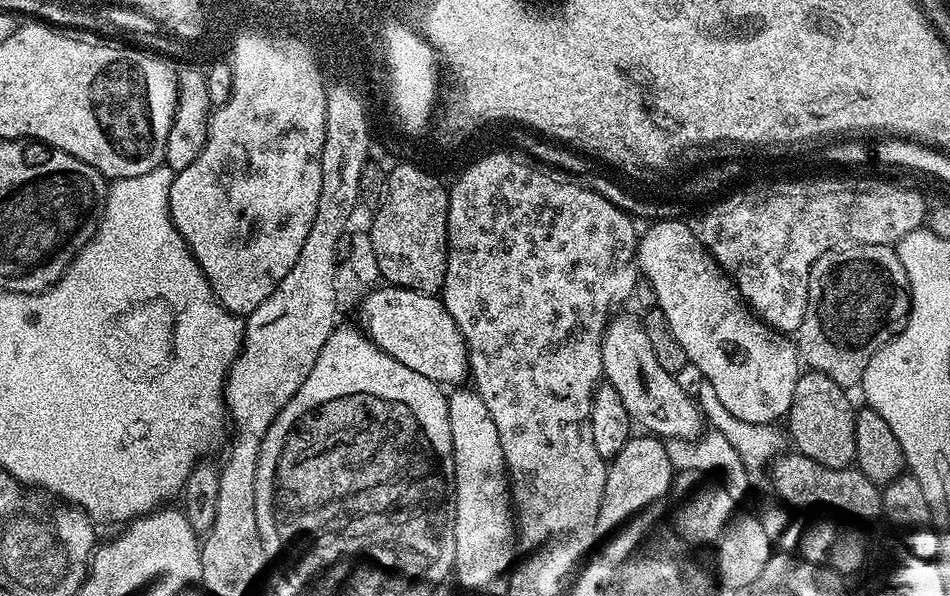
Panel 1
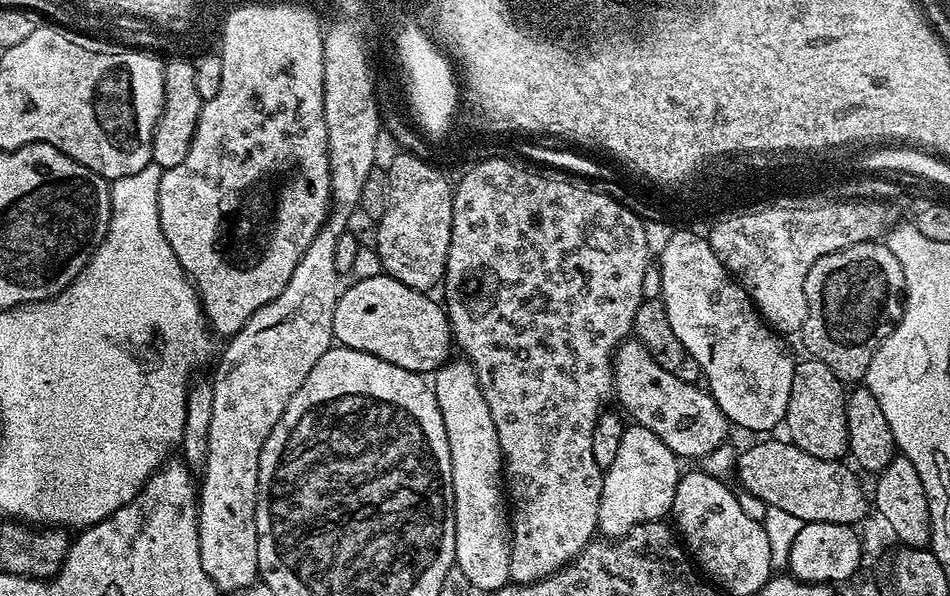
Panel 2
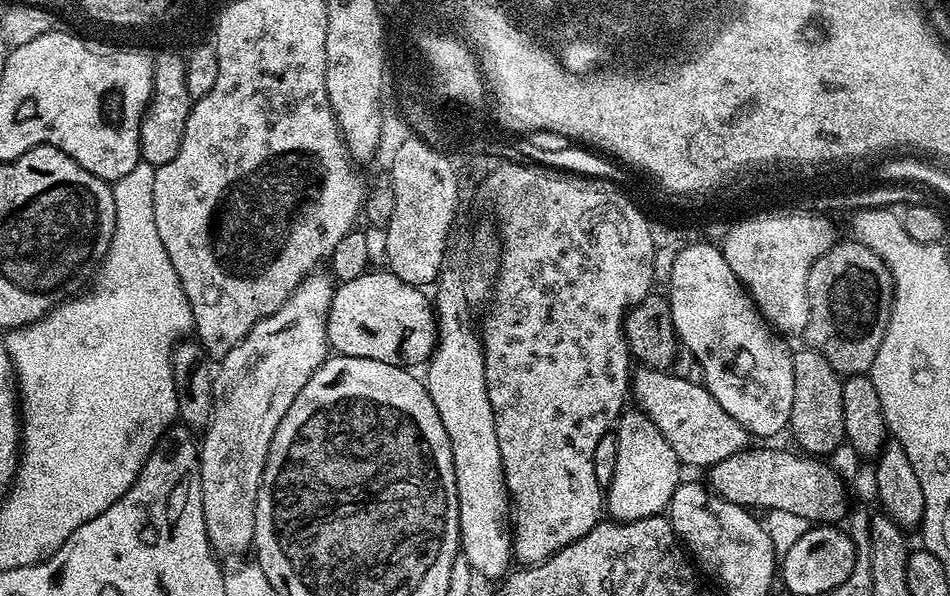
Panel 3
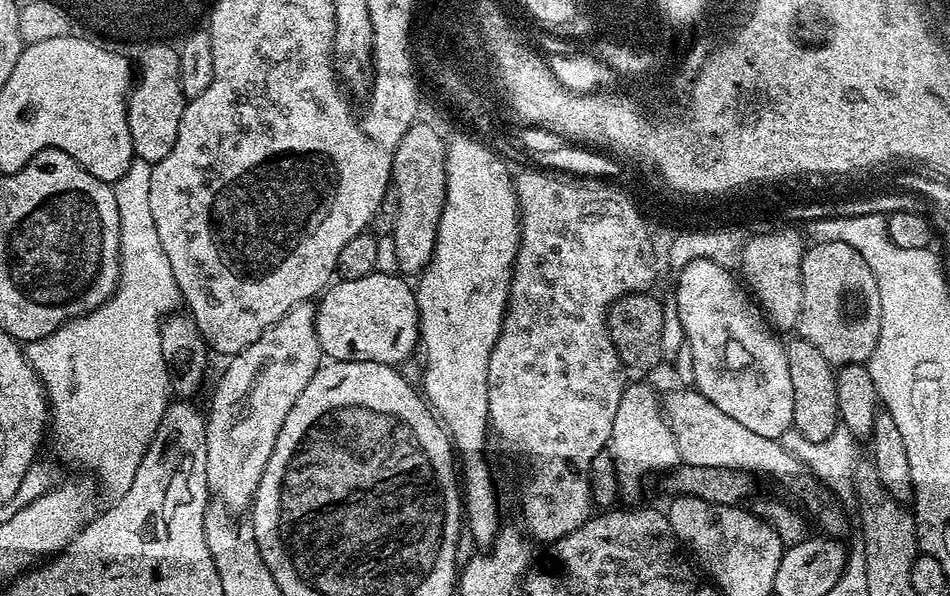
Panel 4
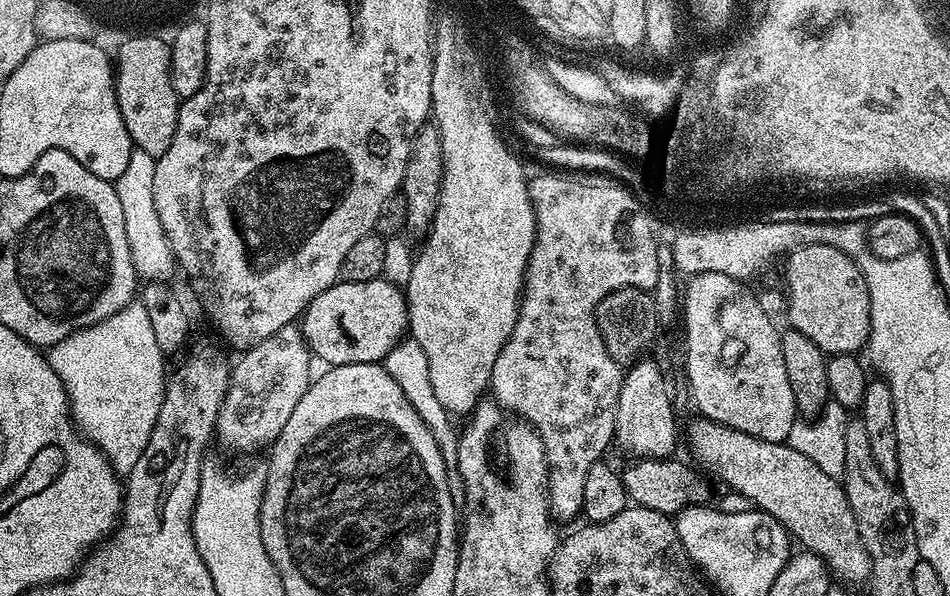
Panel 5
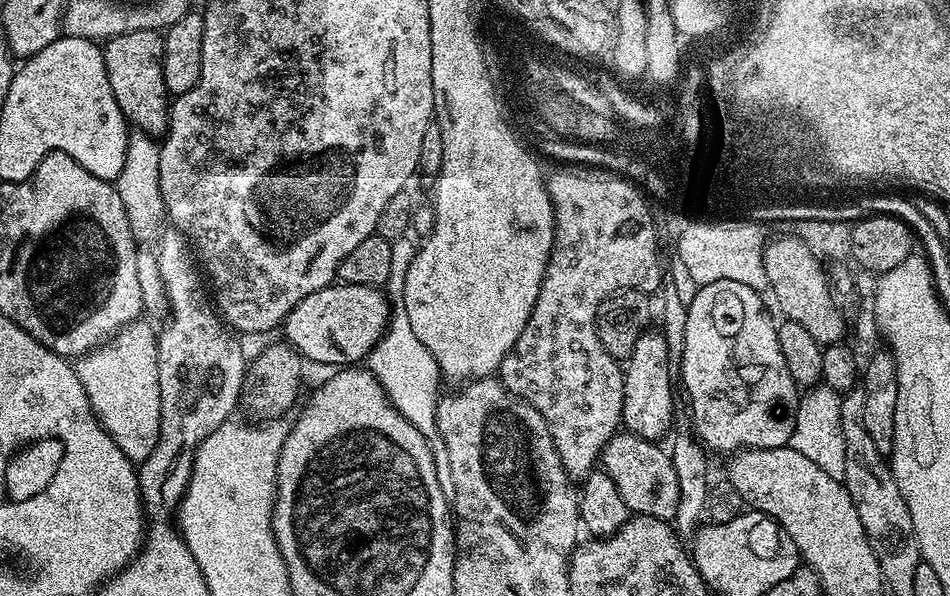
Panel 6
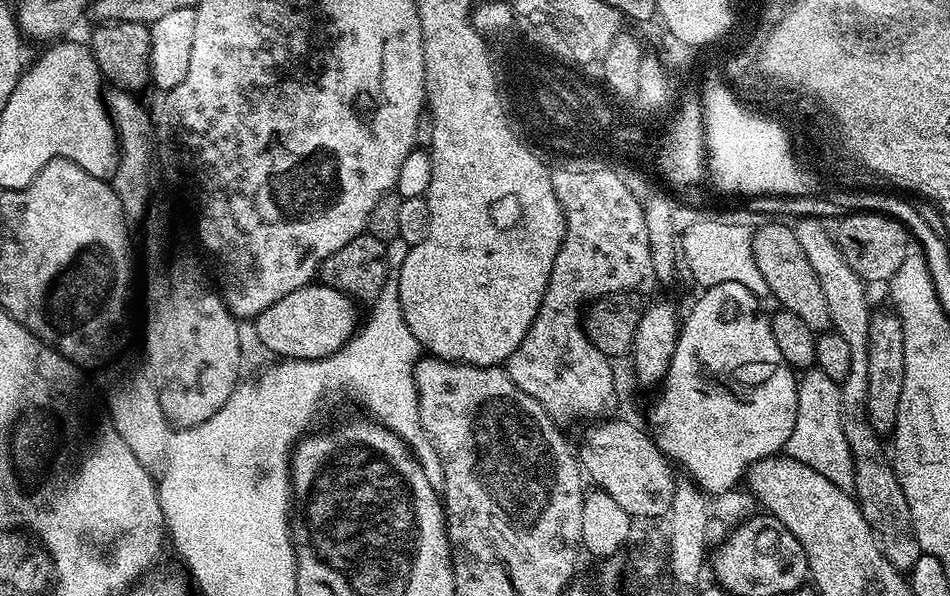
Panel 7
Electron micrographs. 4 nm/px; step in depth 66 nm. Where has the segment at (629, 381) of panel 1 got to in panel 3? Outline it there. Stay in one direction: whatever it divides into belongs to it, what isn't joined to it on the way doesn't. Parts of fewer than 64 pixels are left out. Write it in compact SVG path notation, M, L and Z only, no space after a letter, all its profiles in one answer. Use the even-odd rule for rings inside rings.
M637 367L630 376L630 396L634 401L635 407L639 411L645 412L650 418L650 422L654 422L654 426L658 426L658 430L662 434L662 438L666 438L666 442L670 442L670 446L674 450L674 454L678 454L681 465L688 466L693 464L696 468L707 470L713 464L722 462L722 458L730 458L730 454L738 454L745 451L750 444L750 434L741 424L734 422L734 418L730 418L730 414L726 414L726 410L722 410L722 406L718 406L715 398L708 393L703 383L687 380L684 376L671 376L673 373L668 370L658 368Z

